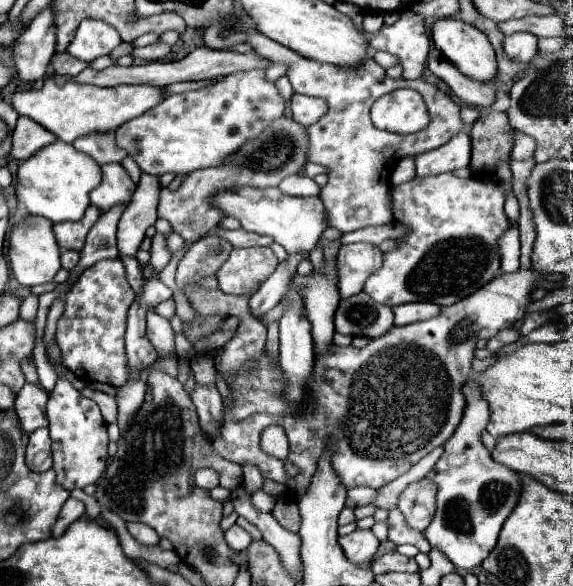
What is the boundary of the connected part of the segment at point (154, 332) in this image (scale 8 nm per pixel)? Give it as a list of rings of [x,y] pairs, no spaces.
[[[150,307],[146,313],[146,337],[164,355],[174,349],[174,331],[170,327],[170,321],[158,315],[154,307]]]

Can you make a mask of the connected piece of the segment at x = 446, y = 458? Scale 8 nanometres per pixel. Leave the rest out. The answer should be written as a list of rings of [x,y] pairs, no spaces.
[[[472,383],[464,385],[464,395],[464,417],[456,433],[446,441],[444,455],[428,473],[428,477],[438,485],[438,501],[434,519],[424,529],[424,537],[432,549],[444,553],[458,569],[474,569],[482,565],[496,547],[498,533],[520,499],[522,475],[494,463],[488,449],[476,449],[476,443],[482,443],[480,433],[488,423],[488,403],[476,395]]]

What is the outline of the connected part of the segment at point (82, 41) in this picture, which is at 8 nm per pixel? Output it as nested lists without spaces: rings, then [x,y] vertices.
[[[84,19],[76,29],[72,43],[68,45],[68,53],[82,61],[94,61],[102,55],[110,55],[122,43],[120,35],[114,27],[104,21]]]

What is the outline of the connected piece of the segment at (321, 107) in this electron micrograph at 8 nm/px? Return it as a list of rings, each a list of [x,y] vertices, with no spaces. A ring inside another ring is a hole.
[[[294,93],[292,99],[290,99],[288,109],[300,125],[308,127],[308,125],[316,123],[326,113],[326,101],[318,99],[318,97],[308,97],[308,95]]]

